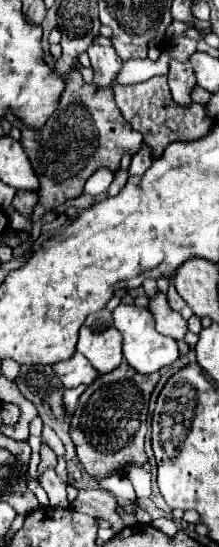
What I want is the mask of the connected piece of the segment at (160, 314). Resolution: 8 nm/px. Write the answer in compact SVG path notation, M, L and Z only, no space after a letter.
M156 292L154 296L148 298L150 304L148 304L148 310L152 312L154 320L156 320L156 330L160 334L166 334L174 340L182 340L184 334L188 332L188 326L186 326L186 320L174 312L168 304L168 296L164 292Z

